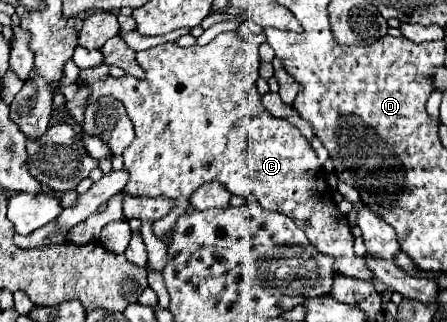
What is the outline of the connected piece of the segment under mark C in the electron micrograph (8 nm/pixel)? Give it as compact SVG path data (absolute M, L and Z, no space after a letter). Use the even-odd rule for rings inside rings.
M234 30L234 32L218 34L218 36L216 36L212 42L208 42L206 46L182 48L182 46L178 46L176 42L158 44L158 46L148 48L148 50L136 52L138 66L146 72L146 78L144 78L144 80L136 80L136 78L132 78L132 76L124 76L124 78L116 80L116 78L110 78L110 76L108 76L108 78L104 78L102 82L94 82L94 84L90 86L90 88L92 88L92 98L90 98L90 102L96 102L100 96L114 96L116 100L120 100L120 102L126 106L126 112L128 112L128 116L130 116L130 120L132 120L132 124L134 124L134 130L136 130L134 142L132 142L132 144L124 150L124 154L122 154L122 156L124 156L124 170L128 170L128 174L130 174L130 182L126 184L124 192L128 192L130 196L148 196L148 198L150 198L150 196L166 196L166 198L176 200L176 208L174 208L166 218L154 222L154 234L156 234L160 240L164 240L166 234L168 234L168 230L174 226L176 218L178 218L180 214L184 214L186 208L190 206L190 196L194 194L194 190L196 190L198 186L206 184L206 182L218 180L218 182L224 184L232 194L240 194L240 196L244 196L244 198L248 198L248 196L254 194L256 200L258 200L264 208L282 212L282 214L286 214L288 218L292 218L292 220L296 222L296 226L308 236L308 240L312 242L312 246L314 246L318 252L336 258L334 270L336 270L338 274L344 274L344 276L350 276L350 278L358 278L358 280L372 282L372 280L374 280L374 274L366 268L364 258L356 256L356 252L354 252L354 246L352 246L352 244L354 244L354 236L352 236L352 232L350 232L350 224L348 224L346 216L344 216L344 214L336 208L336 204L334 204L332 190L330 190L330 186L328 186L328 182L326 182L326 172L324 172L324 168L320 166L318 156L314 154L310 142L300 134L300 130L298 130L296 126L292 126L292 124L290 124L288 120L284 120L284 118L274 118L274 116L262 106L262 96L260 96L258 90L256 90L256 80L258 80L258 68L260 68L260 54L258 54L258 48L260 48L264 42L266 42L266 34L258 34L258 36L252 36L250 40L242 40L240 34Z

